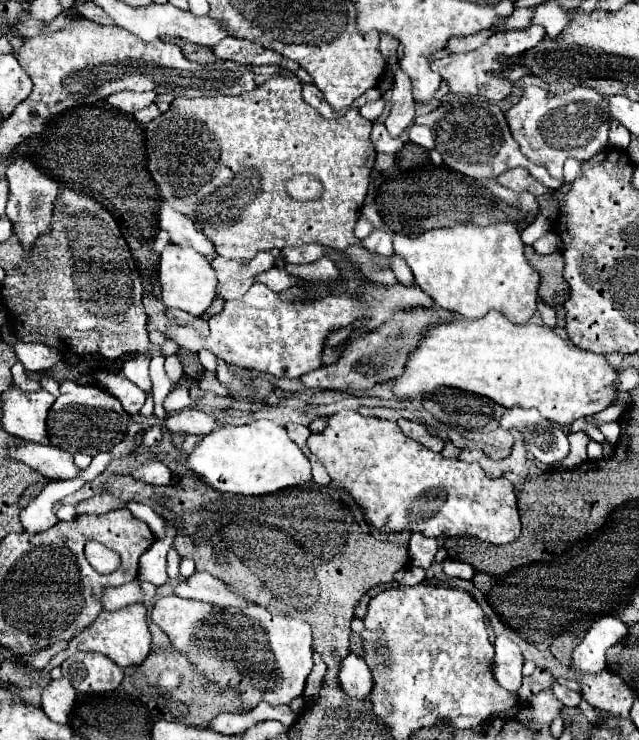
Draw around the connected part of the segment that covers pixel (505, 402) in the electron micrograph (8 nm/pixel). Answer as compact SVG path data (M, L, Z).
M493 310L479 320L457 318L453 322L433 326L421 340L419 348L411 352L403 376L395 378L391 384L395 394L411 398L421 398L423 394L435 392L441 386L459 388L465 392L487 396L505 408L511 408L515 404L525 408L537 408L543 418L565 428L571 426L577 418L593 416L603 408L611 406L617 400L617 382L619 372L609 366L605 356L573 346L571 342L559 338L547 326L537 326L529 322L511 324L507 318L503 318L503 314Z

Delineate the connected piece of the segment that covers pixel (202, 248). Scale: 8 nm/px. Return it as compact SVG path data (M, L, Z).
M165 202L161 206L159 224L161 224L161 230L167 230L171 234L171 244L189 246L189 248L197 250L199 254L203 254L207 260L213 260L217 256L213 242L209 242L209 238L203 232L199 232L187 216L175 212Z

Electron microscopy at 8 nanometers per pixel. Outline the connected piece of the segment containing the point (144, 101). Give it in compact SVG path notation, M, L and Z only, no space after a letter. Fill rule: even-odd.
M125 90L125 92L111 94L111 96L107 98L107 102L109 102L111 106L115 106L115 108L119 108L119 110L131 114L131 112L137 112L137 110L141 110L141 108L153 104L155 98L157 98L155 92L129 92L129 90Z

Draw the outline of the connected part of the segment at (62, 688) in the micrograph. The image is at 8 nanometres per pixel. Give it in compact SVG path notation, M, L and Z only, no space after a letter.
M59 678L59 680L51 680L45 688L43 688L43 700L41 706L45 710L47 716L59 718L61 724L65 724L69 720L69 714L73 710L75 704L75 688L71 686L71 682L67 678Z

